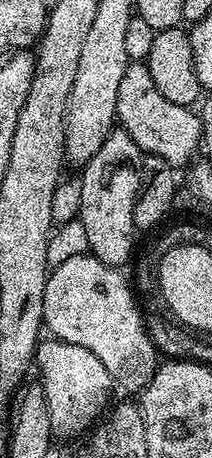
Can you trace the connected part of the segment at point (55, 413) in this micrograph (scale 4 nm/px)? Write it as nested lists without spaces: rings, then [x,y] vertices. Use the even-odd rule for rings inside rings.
[[[43,339],[38,342],[33,361],[37,369],[39,365],[38,380],[45,391],[52,430],[56,434],[86,434],[104,416],[112,400],[110,397],[113,382],[101,359],[97,359],[93,351],[77,347],[77,343]]]

